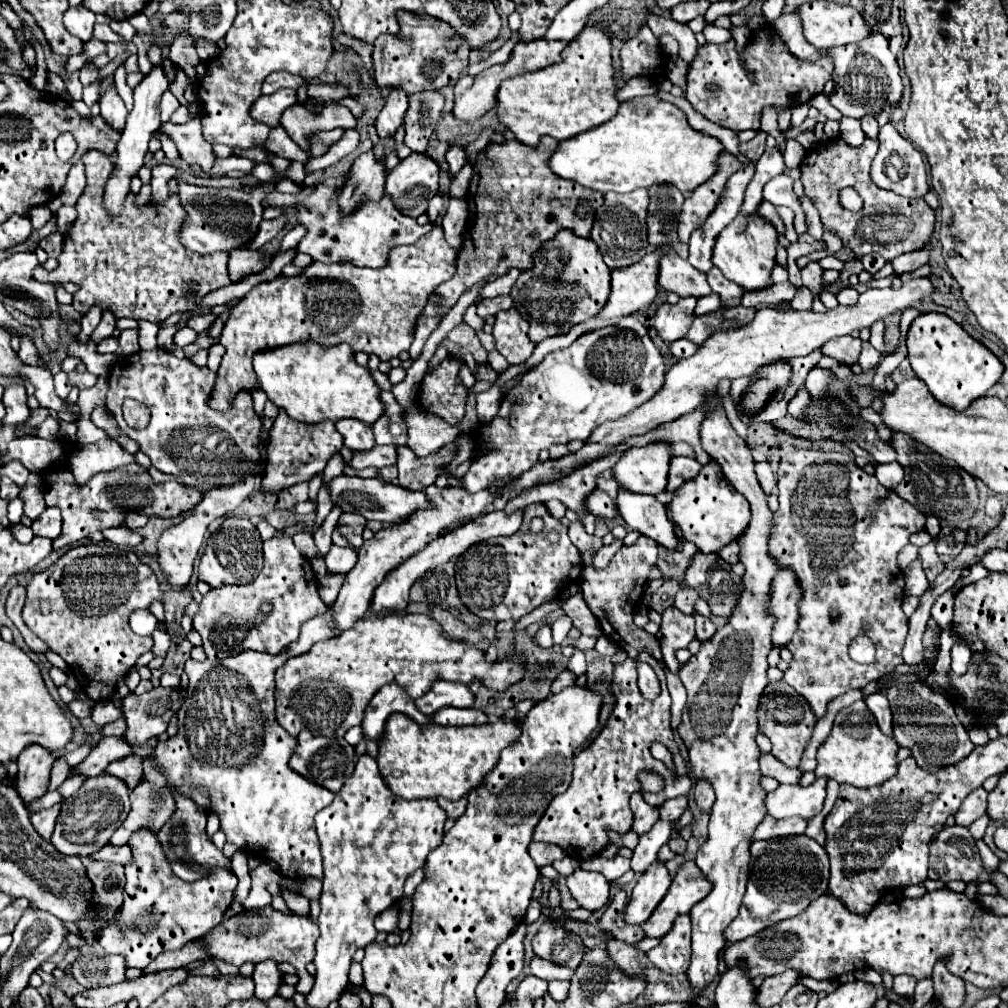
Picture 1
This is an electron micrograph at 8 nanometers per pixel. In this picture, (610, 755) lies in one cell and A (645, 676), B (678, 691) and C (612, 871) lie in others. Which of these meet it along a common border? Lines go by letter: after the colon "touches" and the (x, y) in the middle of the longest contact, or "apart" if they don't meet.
A: touches (656, 677)
B: touches (670, 701)
C: touches (588, 858)

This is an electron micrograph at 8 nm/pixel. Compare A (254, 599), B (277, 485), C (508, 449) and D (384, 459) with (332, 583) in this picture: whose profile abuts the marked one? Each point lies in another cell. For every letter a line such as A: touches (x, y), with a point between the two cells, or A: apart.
A: touches (317, 585)
B: apart
C: apart
D: apart

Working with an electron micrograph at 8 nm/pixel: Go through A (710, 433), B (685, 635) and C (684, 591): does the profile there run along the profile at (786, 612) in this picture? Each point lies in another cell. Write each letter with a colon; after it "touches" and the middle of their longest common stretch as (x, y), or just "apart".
A: touches (767, 608)
B: apart
C: apart

